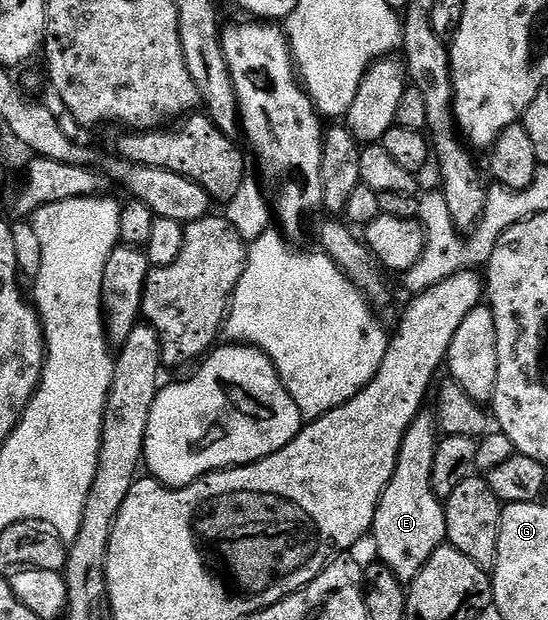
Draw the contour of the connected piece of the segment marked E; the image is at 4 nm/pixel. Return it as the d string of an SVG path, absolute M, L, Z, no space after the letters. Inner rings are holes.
M428 412L418 414L417 419L409 425L403 436L403 444L399 448L395 472L391 476L387 488L381 494L375 512L371 539L373 538L373 546L377 549L376 557L384 566L391 568L391 572L398 580L406 584L413 582L415 576L419 576L419 572L423 572L427 560L431 560L431 556L437 549L446 545L447 542L445 508L442 499L438 498L437 493L433 491L433 464L438 441L439 431L436 417Z

